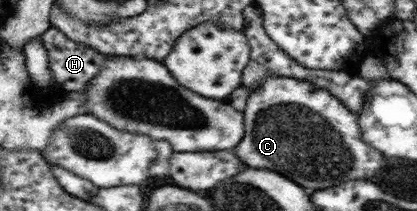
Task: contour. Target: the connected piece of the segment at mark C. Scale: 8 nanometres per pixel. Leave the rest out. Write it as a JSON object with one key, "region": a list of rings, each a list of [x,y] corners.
{"region":[[[275,75],[247,90],[245,135],[232,151],[249,168],[271,169],[313,193],[343,181],[369,179],[385,163],[393,163],[363,141],[355,113],[326,89],[307,80]]]}

